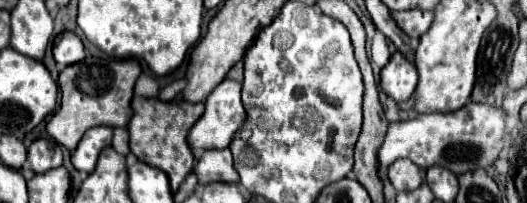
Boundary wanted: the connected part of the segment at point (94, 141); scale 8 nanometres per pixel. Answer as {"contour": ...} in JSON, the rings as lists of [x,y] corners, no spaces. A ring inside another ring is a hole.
{"contour":[[[96,126],[90,128],[84,138],[80,140],[78,148],[72,152],[72,164],[76,170],[92,172],[96,168],[96,160],[102,148],[112,144],[112,128],[108,126]]]}

